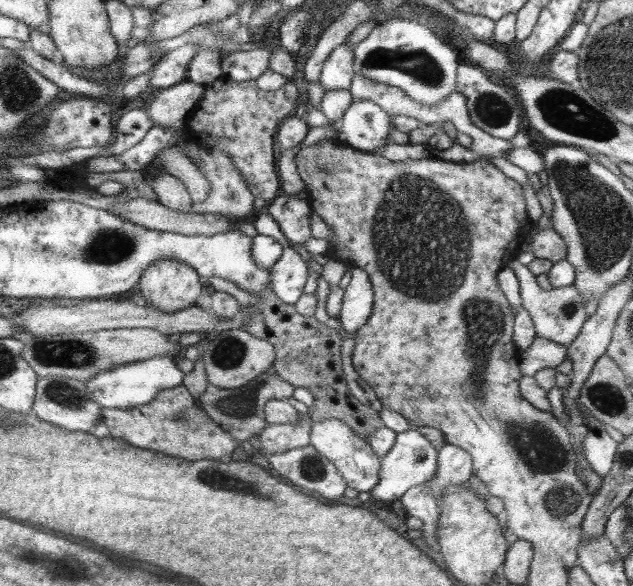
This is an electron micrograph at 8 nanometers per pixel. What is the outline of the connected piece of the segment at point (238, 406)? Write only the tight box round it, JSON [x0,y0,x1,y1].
[195,371,294,442]

